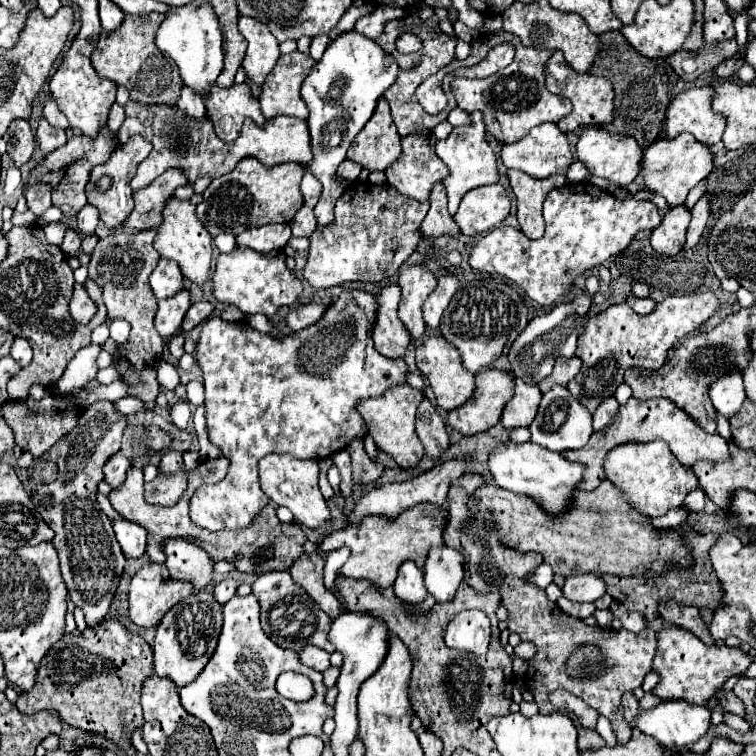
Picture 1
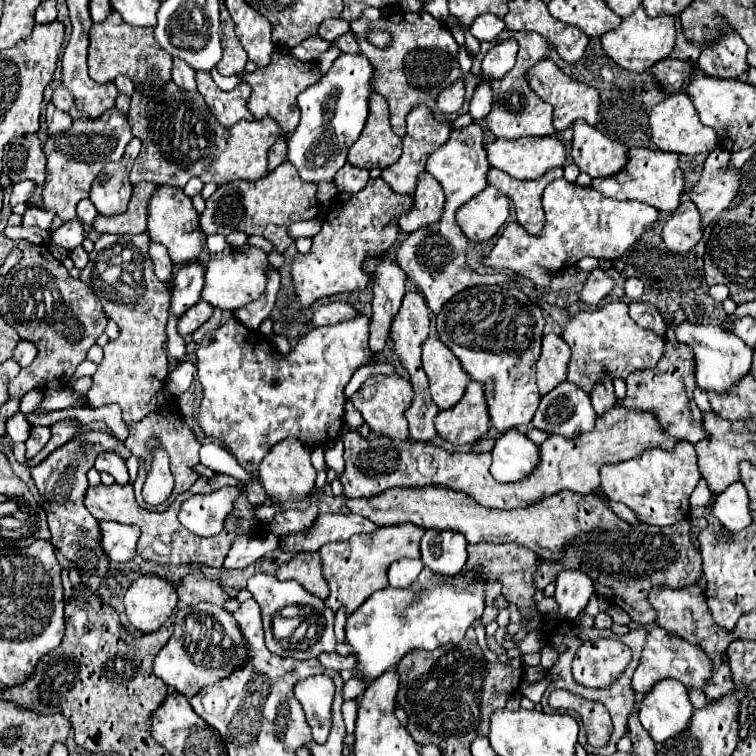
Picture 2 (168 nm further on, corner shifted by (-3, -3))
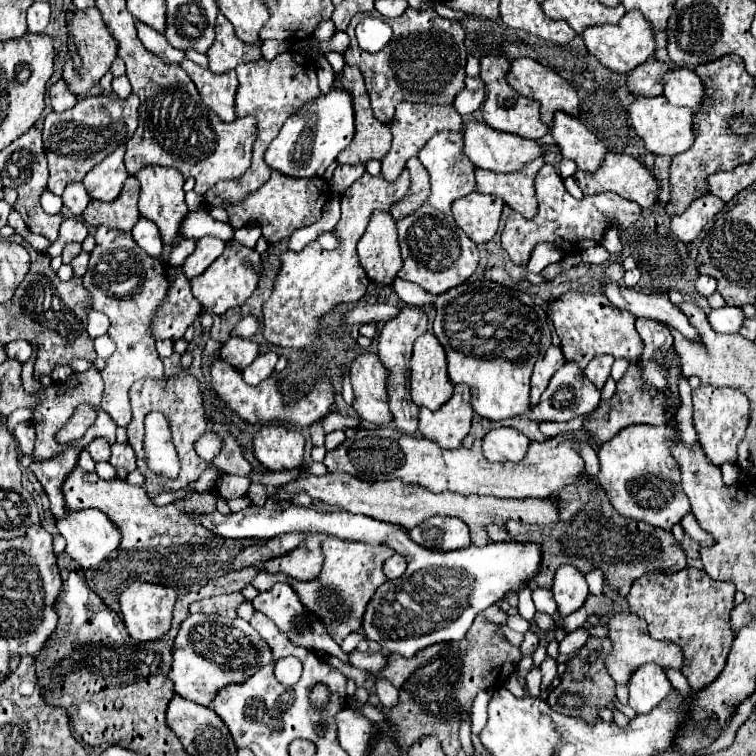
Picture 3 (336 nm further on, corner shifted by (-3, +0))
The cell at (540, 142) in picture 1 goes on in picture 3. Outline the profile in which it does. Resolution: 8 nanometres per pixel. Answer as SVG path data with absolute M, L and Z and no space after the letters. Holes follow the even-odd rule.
M470 121L466 125L464 141L466 141L466 155L470 157L470 161L474 161L476 167L498 171L498 173L516 173L518 169L526 167L536 157L542 157L546 153L536 141L522 139L520 135L496 131L492 127L488 127L486 123L478 123L478 121Z

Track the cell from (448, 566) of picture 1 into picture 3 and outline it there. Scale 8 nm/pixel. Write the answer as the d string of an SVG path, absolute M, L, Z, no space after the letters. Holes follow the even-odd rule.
M430 517L410 531L410 539L426 549L456 551L470 545L468 525L452 517Z

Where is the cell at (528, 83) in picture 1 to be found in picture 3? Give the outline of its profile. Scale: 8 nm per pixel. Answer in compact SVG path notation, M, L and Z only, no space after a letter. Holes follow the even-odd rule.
M490 51L486 55L482 55L480 59L480 77L486 83L486 101L482 107L484 113L484 121L494 127L496 131L506 131L506 133L514 133L526 139L542 139L548 133L548 125L544 125L540 121L540 103L528 97L522 97L520 93L516 93L506 79L506 73L510 71L510 61L498 53L498 51Z

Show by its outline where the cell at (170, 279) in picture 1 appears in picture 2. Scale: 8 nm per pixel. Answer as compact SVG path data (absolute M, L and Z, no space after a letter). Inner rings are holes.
M150 240L150 248L148 248L148 252L150 252L152 264L154 264L154 272L156 272L156 276L158 276L162 282L166 282L166 278L172 276L172 260L170 260L166 248L164 248L162 244Z

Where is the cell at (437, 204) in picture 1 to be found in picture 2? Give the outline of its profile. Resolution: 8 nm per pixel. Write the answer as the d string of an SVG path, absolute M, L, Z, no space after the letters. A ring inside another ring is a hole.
M422 172L422 176L418 176L414 192L414 208L398 218L398 226L402 228L402 232L410 234L420 226L438 222L442 210L444 210L442 186L428 172Z

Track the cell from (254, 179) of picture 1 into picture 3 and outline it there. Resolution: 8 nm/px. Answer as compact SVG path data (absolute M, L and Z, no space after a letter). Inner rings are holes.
M272 171L270 179L260 189L256 189L256 193L250 193L238 205L226 207L228 223L234 229L242 229L242 227L252 225L250 221L254 219L260 225L264 239L270 245L274 245L282 239L288 239L296 229L316 223L322 215L322 205L328 201L328 197L330 197L330 189L322 177L294 179L294 177L286 177L278 171Z

